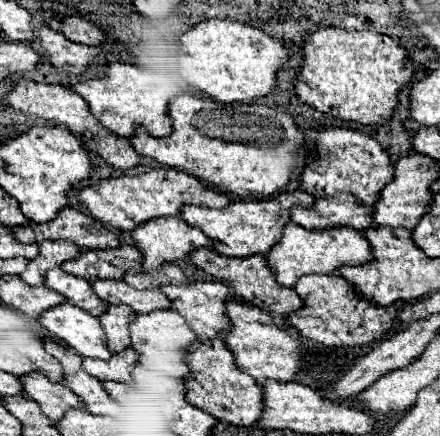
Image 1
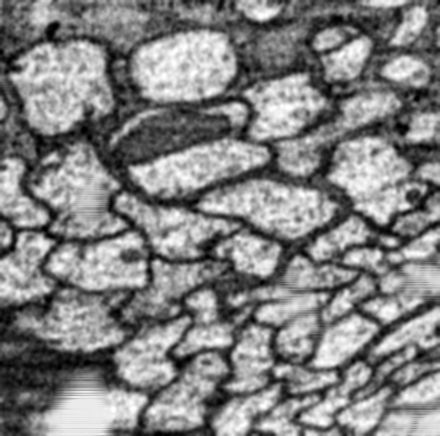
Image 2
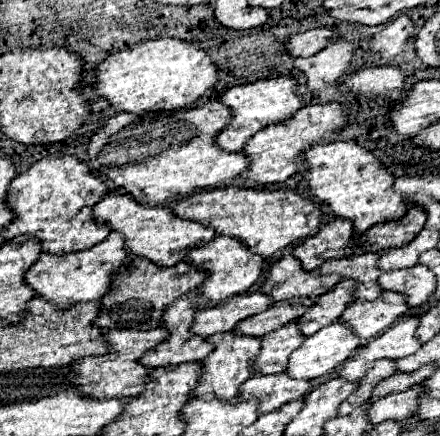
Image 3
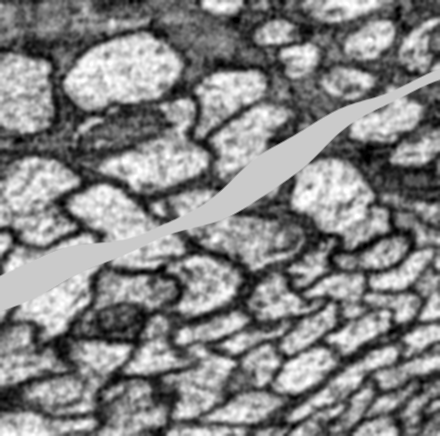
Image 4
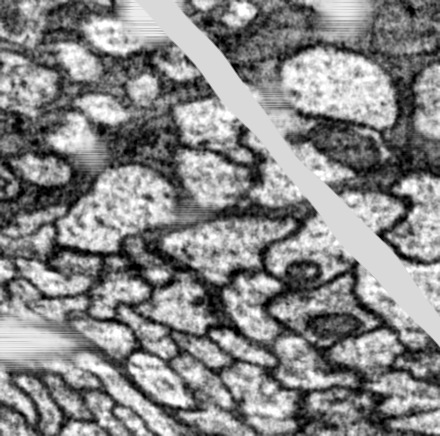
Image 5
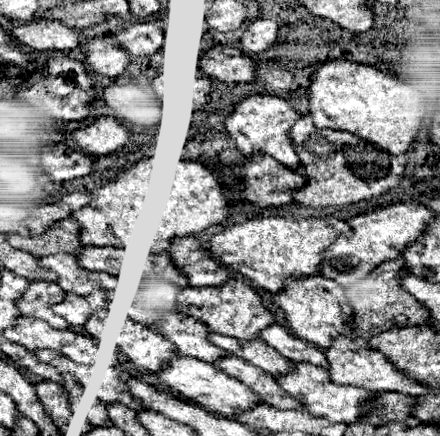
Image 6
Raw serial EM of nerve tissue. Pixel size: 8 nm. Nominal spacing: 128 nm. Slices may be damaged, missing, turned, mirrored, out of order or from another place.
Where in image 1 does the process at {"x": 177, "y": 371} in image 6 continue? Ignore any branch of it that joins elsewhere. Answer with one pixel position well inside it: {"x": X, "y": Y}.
{"x": 78, "y": 330}

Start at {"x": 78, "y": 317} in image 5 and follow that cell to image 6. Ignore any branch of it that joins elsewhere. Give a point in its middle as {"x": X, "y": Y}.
{"x": 138, "y": 342}

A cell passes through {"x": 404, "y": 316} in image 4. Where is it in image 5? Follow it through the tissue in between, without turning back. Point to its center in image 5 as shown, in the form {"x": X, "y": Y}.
{"x": 53, "y": 309}

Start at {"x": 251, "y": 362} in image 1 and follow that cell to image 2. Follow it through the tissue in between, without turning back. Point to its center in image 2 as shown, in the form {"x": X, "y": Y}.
{"x": 146, "y": 363}

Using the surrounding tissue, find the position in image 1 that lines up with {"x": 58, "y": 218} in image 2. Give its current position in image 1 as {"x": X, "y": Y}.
{"x": 381, "y": 218}

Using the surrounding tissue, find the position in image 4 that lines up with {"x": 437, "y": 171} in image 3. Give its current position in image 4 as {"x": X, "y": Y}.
{"x": 438, "y": 174}

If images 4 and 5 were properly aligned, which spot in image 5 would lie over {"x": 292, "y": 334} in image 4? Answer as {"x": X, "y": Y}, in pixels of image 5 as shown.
{"x": 146, "y": 329}

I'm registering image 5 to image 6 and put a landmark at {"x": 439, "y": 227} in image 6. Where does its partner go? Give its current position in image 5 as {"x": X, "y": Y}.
{"x": 438, "y": 216}

